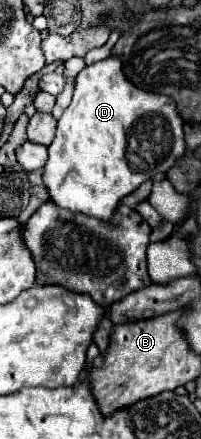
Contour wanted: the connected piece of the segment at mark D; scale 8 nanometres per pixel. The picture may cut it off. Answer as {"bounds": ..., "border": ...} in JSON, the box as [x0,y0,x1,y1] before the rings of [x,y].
{"bounds":[43,58,183,222],"border":[[[105,58],[85,66],[85,70],[77,76],[73,102],[59,118],[57,134],[49,144],[49,160],[43,166],[43,184],[55,206],[111,222],[121,198],[137,190],[153,174],[167,172],[183,154],[183,120],[175,108],[175,102],[163,94],[139,90],[123,76],[119,58]]]}

